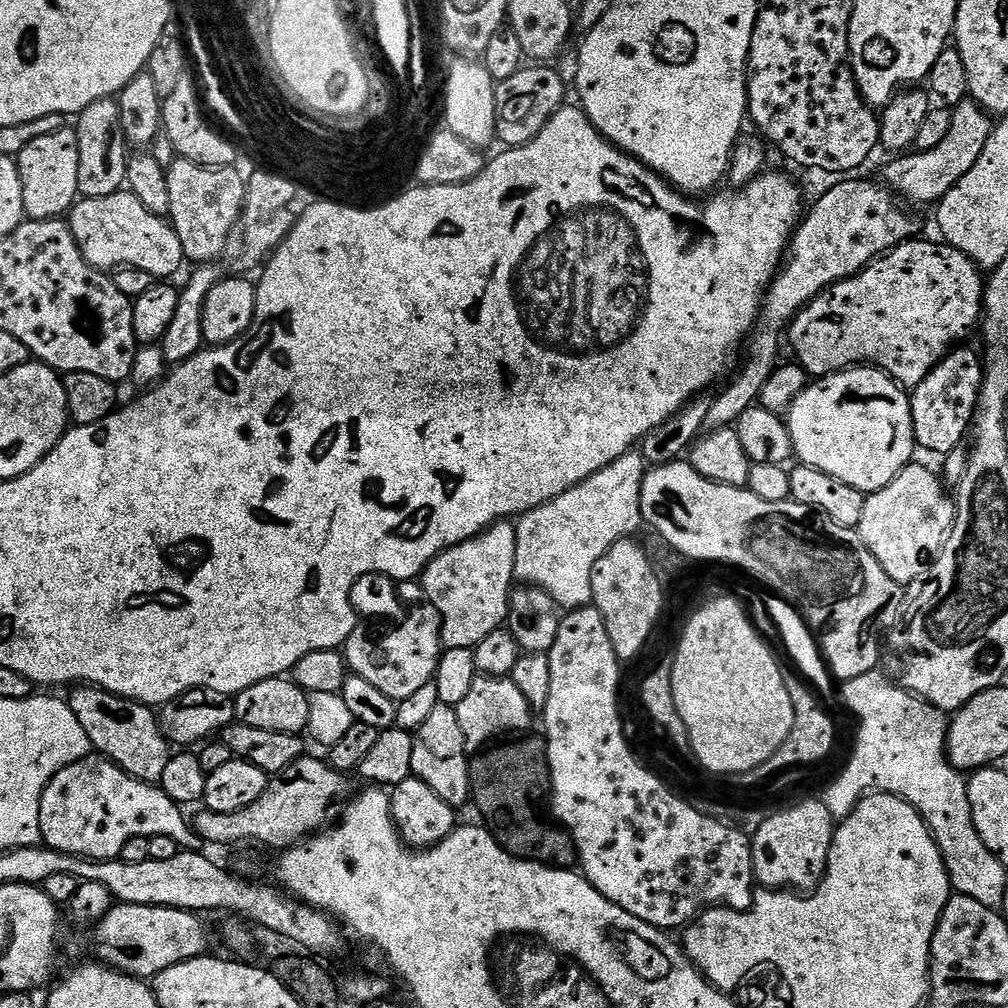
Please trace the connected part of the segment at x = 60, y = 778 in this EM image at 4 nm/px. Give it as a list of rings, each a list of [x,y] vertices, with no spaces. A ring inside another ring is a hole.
[[[89,754],[83,760],[74,762],[70,766],[66,766],[66,770],[62,770],[57,774],[46,786],[46,790],[40,799],[40,835],[43,843],[47,847],[52,848],[55,852],[65,852],[67,856],[82,856],[86,860],[114,860],[119,857],[123,847],[126,846],[131,839],[144,838],[149,836],[161,836],[162,838],[174,838],[174,842],[185,852],[199,852],[202,848],[202,841],[196,835],[193,825],[184,821],[181,805],[176,804],[168,797],[160,787],[154,784],[147,784],[141,780],[135,780],[128,772],[123,772],[117,764],[110,760],[104,759],[99,754]]]

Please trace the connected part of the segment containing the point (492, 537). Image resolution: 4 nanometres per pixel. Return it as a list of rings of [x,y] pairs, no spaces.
[[[497,522],[491,528],[487,528],[479,536],[470,538],[466,544],[456,544],[450,550],[439,552],[436,559],[430,561],[428,567],[422,573],[422,588],[426,593],[427,599],[435,603],[438,614],[442,617],[442,644],[444,648],[470,648],[476,646],[476,641],[486,638],[486,634],[490,634],[494,630],[498,630],[508,619],[508,601],[510,593],[514,588],[514,554],[516,553],[516,526],[512,522]]]

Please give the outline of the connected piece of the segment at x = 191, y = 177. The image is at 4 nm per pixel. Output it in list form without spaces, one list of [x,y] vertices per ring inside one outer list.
[[[183,158],[174,161],[168,169],[168,185],[170,186],[170,210],[168,216],[182,242],[185,261],[216,262],[219,256],[228,248],[228,235],[235,233],[238,228],[240,212],[244,209],[245,177],[240,177],[239,167],[231,168],[202,168],[199,164]]]

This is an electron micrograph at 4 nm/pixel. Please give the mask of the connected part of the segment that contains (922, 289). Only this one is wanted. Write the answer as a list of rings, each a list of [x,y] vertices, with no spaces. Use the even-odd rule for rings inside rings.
[[[913,238],[904,241],[903,244],[893,248],[890,252],[885,252],[883,256],[872,261],[868,267],[863,268],[858,275],[852,276],[848,280],[839,280],[837,284],[827,288],[825,292],[820,293],[816,299],[800,309],[796,314],[795,320],[788,325],[786,329],[787,343],[792,343],[792,352],[795,363],[802,365],[808,371],[809,377],[819,378],[828,376],[832,372],[842,372],[845,368],[853,366],[868,365],[875,366],[882,372],[888,373],[897,384],[905,389],[911,390],[916,385],[921,384],[926,378],[926,374],[930,374],[930,370],[934,370],[934,366],[938,366],[941,360],[948,355],[953,346],[959,345],[972,331],[977,331],[978,325],[982,320],[982,309],[984,307],[984,289],[986,287],[985,277],[982,275],[981,269],[977,264],[967,257],[962,251],[954,249],[945,242],[937,242],[932,240],[920,240],[921,238]]]

